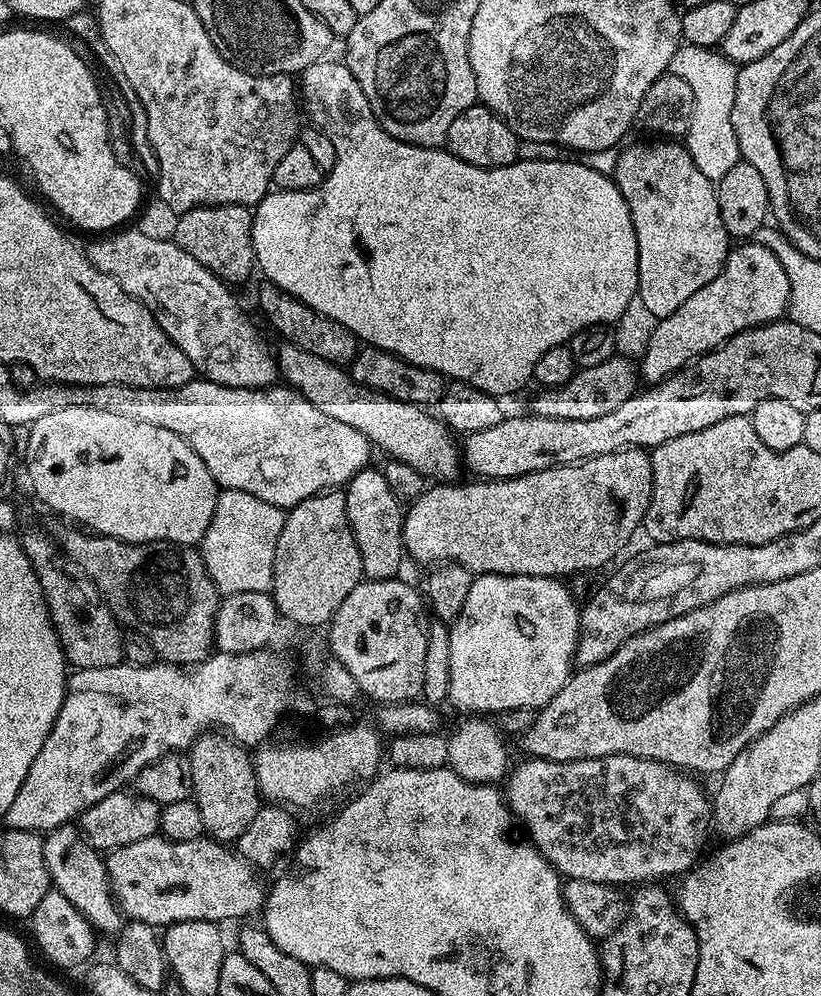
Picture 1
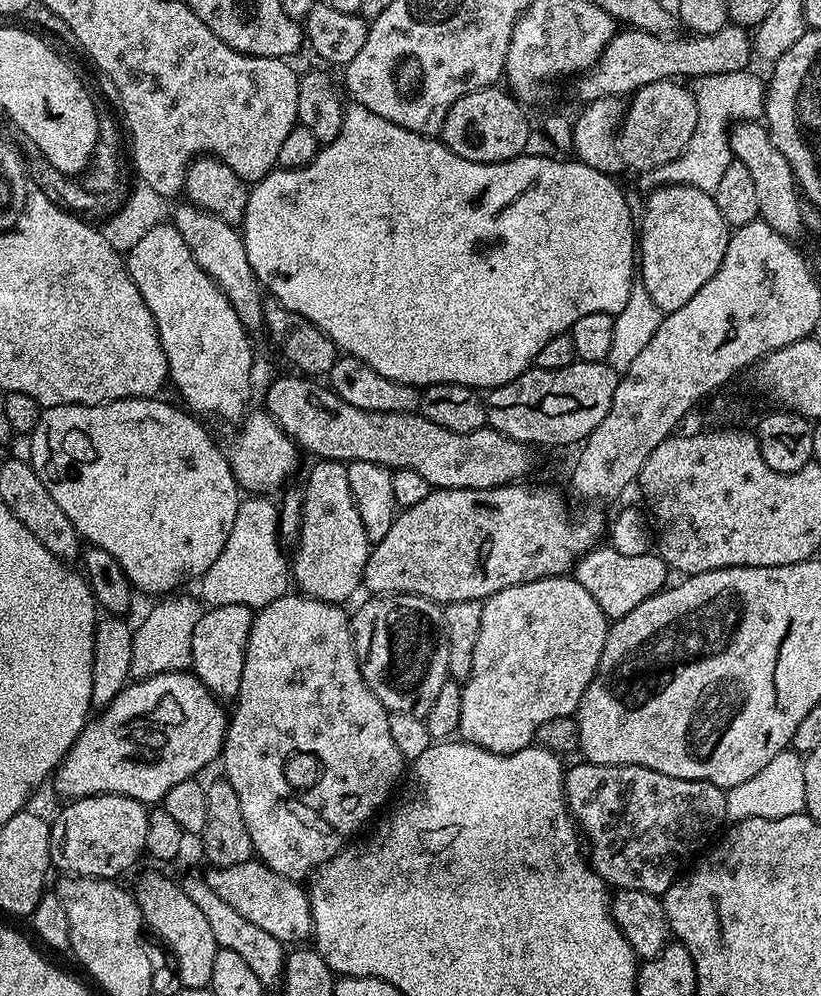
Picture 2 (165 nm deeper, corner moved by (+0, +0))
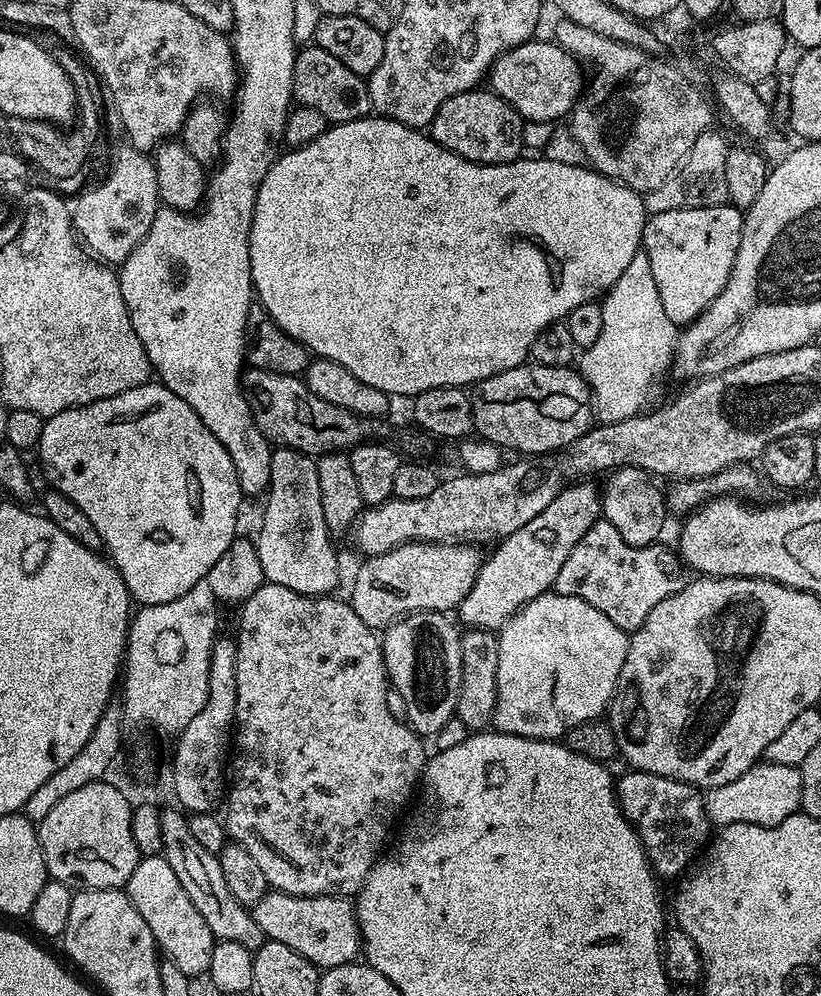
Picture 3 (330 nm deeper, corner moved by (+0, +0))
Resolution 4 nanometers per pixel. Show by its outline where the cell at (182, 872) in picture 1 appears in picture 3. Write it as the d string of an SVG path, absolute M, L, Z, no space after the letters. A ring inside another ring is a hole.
M269 890L258 903L251 905L250 911L254 922L262 926L265 937L274 942L286 942L290 950L298 950L310 963L323 970L353 963L361 955L360 927L356 925L356 914L351 903L343 900L340 894L322 896L291 896L285 892Z

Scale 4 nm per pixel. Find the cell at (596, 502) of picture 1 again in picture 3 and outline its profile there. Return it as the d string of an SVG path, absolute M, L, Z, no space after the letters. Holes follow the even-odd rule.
M409 542L391 548L381 556L369 556L363 561L365 564L356 572L356 581L352 584L350 603L354 614L366 622L366 626L373 630L383 630L393 620L408 615L409 612L431 612L433 610L447 613L448 608L459 609L461 602L466 598L474 586L476 576L482 563L482 555L468 542L437 542L425 544L423 542Z

